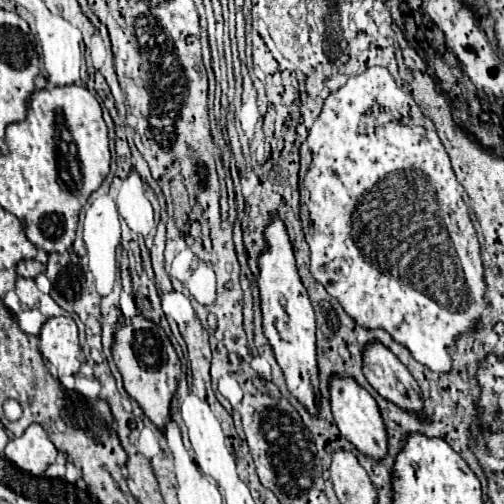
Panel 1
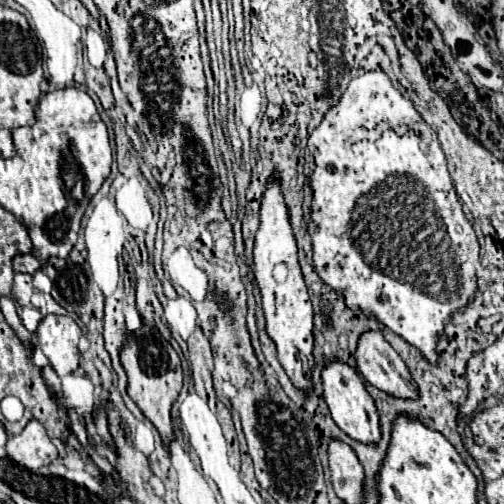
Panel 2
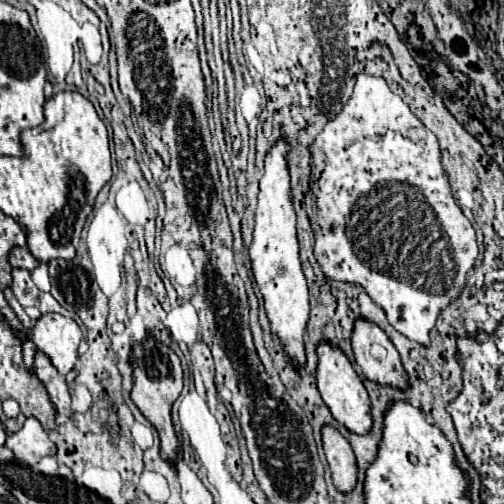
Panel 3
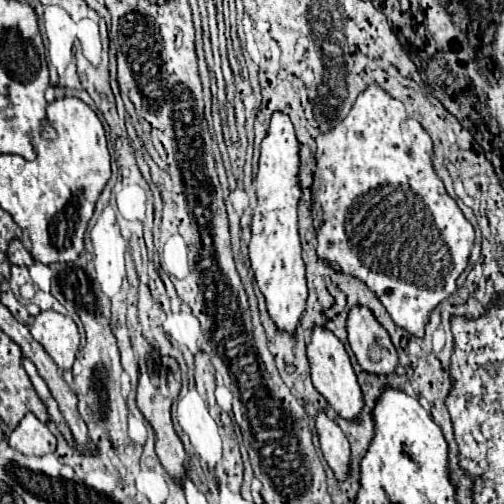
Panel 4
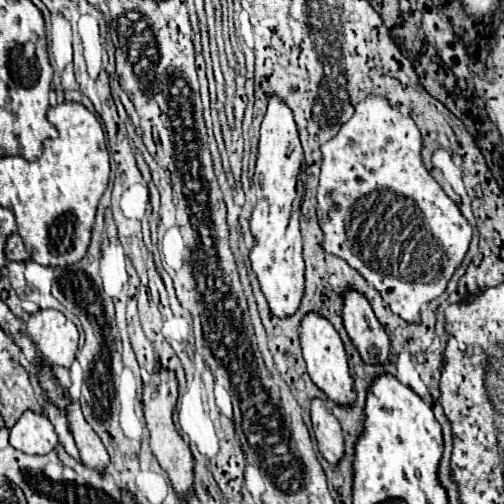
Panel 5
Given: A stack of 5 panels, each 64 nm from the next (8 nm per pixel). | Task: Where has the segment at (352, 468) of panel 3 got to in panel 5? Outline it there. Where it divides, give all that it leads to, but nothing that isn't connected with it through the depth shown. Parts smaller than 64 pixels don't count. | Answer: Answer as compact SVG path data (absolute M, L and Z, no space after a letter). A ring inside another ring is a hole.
M314 398L310 402L310 416L312 416L314 436L322 456L330 464L336 464L344 456L344 438L342 438L340 422L336 420L336 416L332 416L326 402L320 398Z

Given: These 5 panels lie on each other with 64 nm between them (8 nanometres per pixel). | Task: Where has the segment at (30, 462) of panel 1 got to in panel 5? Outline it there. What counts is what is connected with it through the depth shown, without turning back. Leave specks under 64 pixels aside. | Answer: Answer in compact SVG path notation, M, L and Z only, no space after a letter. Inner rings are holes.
M26 410L10 430L10 446L26 454L48 454L58 444L56 432L44 414Z

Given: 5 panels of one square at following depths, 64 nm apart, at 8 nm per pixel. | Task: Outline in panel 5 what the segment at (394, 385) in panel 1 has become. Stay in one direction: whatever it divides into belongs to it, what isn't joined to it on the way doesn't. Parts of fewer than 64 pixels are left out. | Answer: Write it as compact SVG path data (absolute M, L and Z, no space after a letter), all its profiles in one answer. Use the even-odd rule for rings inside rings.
M346 290L342 298L342 320L348 336L358 348L364 362L386 362L390 356L390 340L376 320L372 306L364 294L356 290Z

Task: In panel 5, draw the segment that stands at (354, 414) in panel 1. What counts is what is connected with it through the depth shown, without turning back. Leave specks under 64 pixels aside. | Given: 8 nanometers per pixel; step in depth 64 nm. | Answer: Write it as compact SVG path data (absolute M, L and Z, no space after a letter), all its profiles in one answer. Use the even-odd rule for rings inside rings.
M306 312L300 322L300 346L302 346L306 366L308 366L308 374L314 380L314 384L320 390L324 390L334 404L354 404L356 392L352 386L354 382L352 382L350 370L348 370L346 352L344 352L340 336L338 336L336 328L330 324L330 320L320 316L318 312Z

